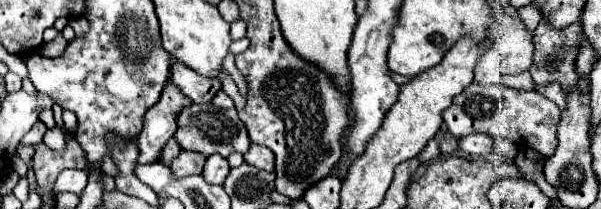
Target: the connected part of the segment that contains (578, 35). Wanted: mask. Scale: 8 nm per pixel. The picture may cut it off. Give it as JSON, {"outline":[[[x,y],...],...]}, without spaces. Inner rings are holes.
{"outline":[[[544,17],[540,21],[540,25],[534,31],[534,69],[530,69],[530,75],[534,79],[534,83],[560,83],[562,87],[572,87],[580,81],[580,73],[576,71],[576,57],[578,57],[578,49],[584,43],[584,31],[580,23],[574,23],[570,27],[564,29],[554,29],[550,25],[550,21]]]}

